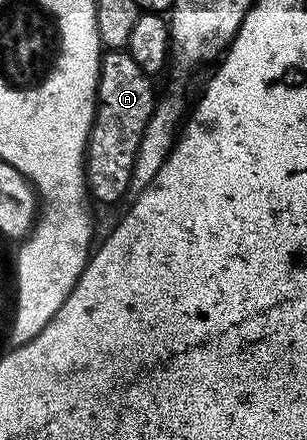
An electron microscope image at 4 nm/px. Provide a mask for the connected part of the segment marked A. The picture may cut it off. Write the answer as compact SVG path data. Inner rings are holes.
M109 51L102 56L97 106L89 144L85 147L85 183L88 196L94 202L113 205L129 193L131 169L137 165L135 155L139 151L139 139L143 139L143 131L153 114L153 81L127 51Z

